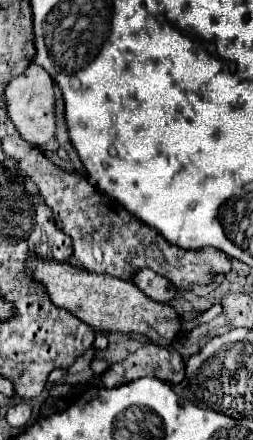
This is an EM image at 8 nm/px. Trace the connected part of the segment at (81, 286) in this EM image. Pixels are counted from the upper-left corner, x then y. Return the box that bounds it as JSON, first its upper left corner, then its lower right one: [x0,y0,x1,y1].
[26,256,180,346]

